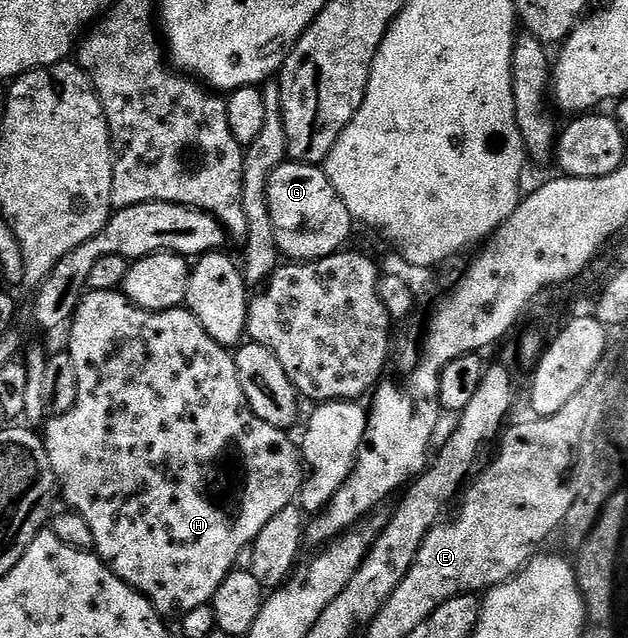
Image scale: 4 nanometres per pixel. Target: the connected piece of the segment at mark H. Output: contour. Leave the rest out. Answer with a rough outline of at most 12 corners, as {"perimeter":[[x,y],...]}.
{"perimeter":[[88,292],[42,430],[96,557],[209,605],[297,501],[187,308]]}

